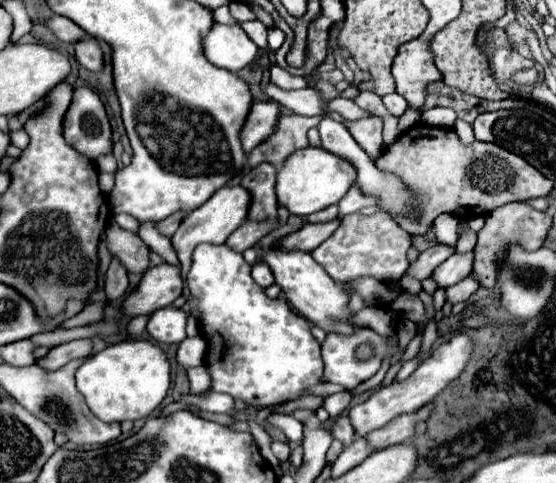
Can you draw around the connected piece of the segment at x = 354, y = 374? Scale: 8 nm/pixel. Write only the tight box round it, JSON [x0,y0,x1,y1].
[321,328,397,388]

